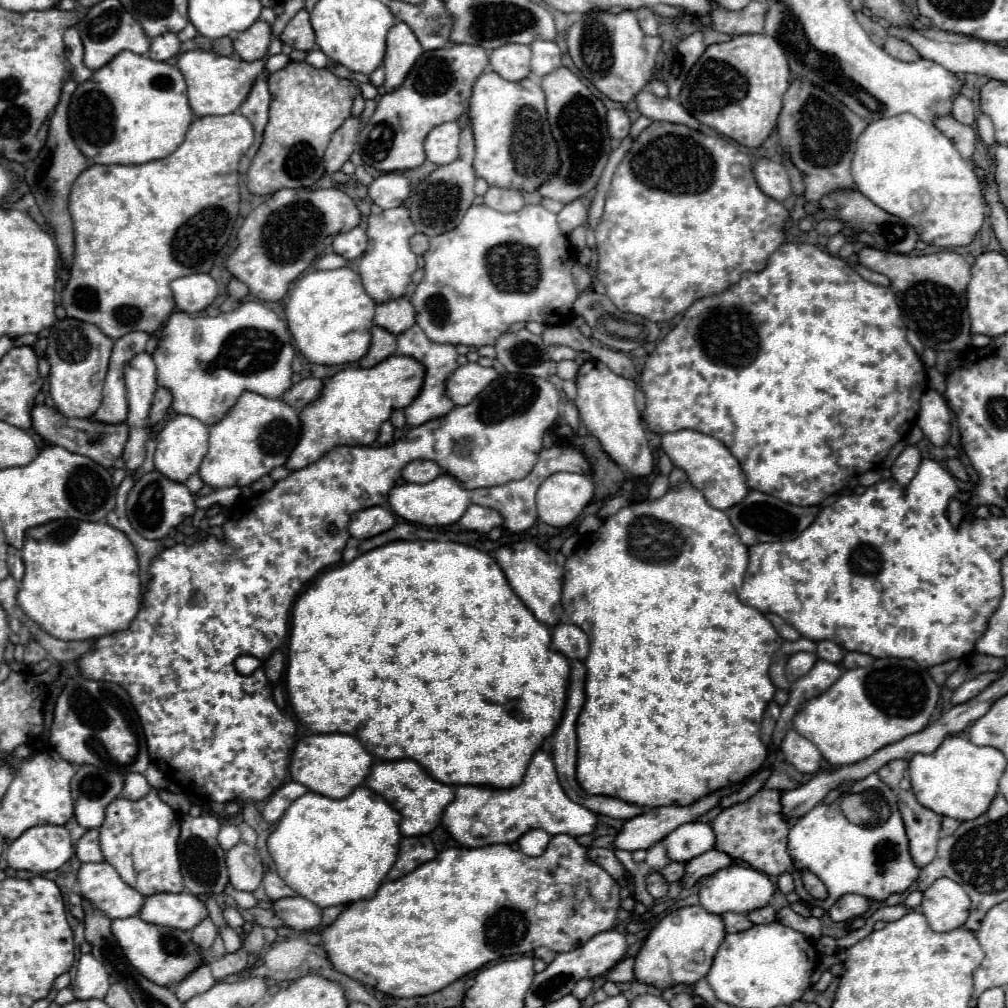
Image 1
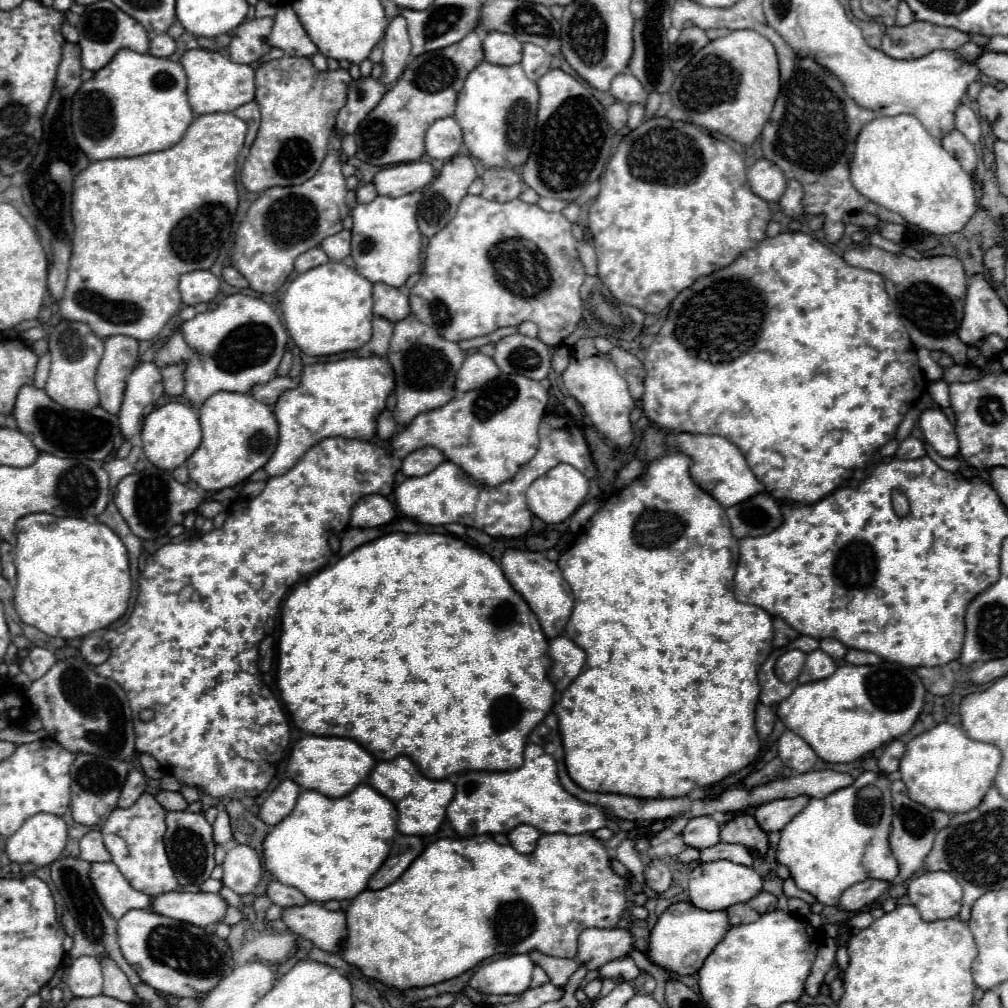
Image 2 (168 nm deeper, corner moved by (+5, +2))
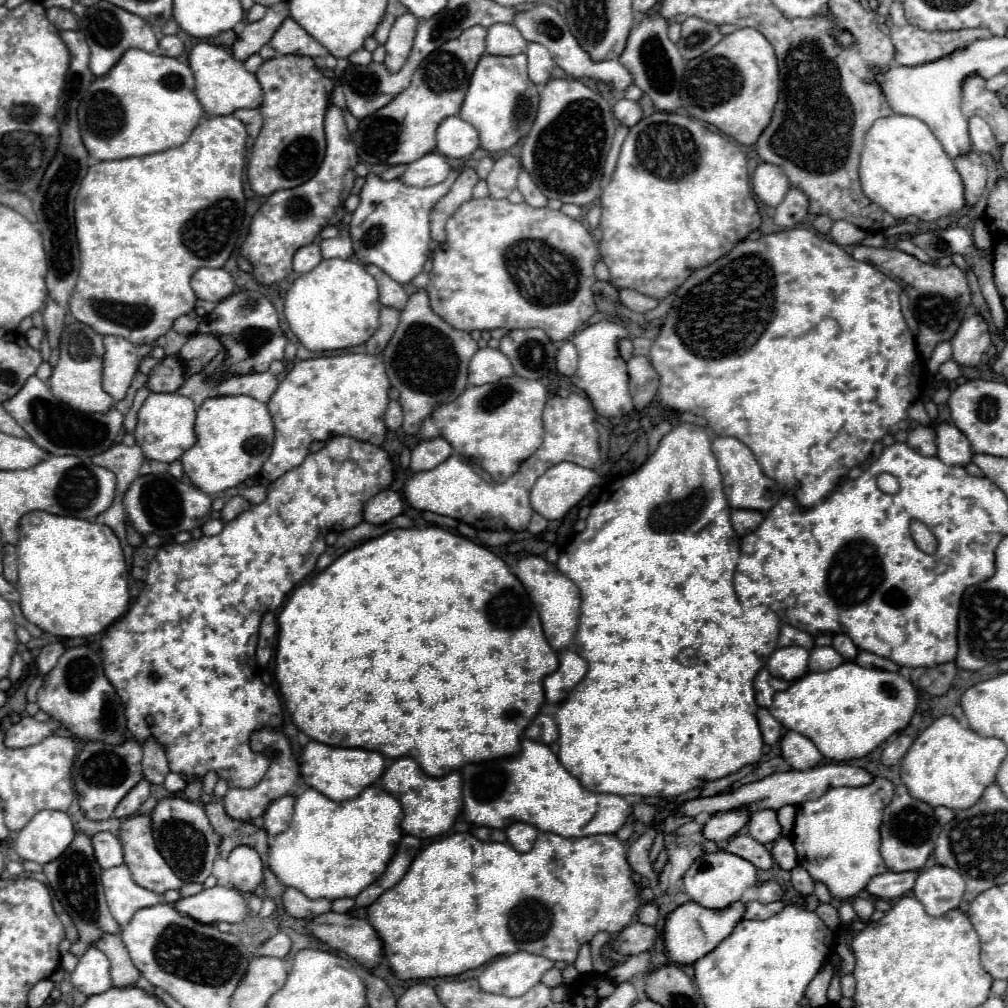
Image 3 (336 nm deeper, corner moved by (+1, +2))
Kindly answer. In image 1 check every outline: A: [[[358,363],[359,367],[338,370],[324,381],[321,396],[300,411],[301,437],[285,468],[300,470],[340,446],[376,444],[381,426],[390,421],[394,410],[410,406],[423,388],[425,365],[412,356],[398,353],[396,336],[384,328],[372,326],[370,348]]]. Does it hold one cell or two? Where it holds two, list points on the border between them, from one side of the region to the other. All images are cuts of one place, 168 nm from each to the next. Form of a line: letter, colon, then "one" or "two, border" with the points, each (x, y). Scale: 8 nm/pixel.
A: two, border (397, 353), (383, 359), (375, 366), (359, 367)

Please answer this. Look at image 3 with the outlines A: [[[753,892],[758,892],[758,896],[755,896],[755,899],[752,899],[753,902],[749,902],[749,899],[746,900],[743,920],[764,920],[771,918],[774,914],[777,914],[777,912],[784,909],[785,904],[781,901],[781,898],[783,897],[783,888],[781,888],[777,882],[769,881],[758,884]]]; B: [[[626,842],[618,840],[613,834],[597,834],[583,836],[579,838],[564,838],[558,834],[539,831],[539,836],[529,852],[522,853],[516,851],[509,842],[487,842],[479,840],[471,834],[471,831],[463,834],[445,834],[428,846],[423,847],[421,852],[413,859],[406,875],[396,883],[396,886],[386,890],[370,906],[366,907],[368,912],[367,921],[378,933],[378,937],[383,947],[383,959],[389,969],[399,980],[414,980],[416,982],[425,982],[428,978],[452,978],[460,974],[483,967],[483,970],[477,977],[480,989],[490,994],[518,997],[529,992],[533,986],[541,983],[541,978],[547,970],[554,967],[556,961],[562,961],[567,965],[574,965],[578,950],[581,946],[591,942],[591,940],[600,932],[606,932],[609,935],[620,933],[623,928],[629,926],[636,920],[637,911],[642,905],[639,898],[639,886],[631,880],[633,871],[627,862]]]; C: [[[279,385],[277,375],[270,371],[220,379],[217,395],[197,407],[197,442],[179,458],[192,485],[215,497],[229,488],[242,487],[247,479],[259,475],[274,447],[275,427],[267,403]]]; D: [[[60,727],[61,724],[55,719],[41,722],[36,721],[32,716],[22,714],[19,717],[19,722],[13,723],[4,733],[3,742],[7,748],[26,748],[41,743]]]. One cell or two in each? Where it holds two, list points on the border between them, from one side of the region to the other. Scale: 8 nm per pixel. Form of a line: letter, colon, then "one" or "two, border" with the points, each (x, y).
A: two, border (754, 899), (762, 903), (780, 901)
B: two, border (554, 963), (543, 955), (521, 950), (497, 956), (483, 968)
C: two, border (217, 395), (251, 395), (255, 399), (266, 403)
D: one

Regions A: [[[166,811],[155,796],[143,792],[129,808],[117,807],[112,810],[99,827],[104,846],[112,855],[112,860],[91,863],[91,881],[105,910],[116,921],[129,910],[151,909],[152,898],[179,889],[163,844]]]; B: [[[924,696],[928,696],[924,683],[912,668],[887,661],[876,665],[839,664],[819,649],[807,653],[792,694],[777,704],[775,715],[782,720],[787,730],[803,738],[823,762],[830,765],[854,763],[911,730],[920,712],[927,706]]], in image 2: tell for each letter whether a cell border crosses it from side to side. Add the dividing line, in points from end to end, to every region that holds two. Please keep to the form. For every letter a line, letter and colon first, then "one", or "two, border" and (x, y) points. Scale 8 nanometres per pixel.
A: two, border (111, 860), (123, 877), (134, 888), (152, 897)
B: two, border (838, 663), (835, 669), (826, 677), (796, 683)

